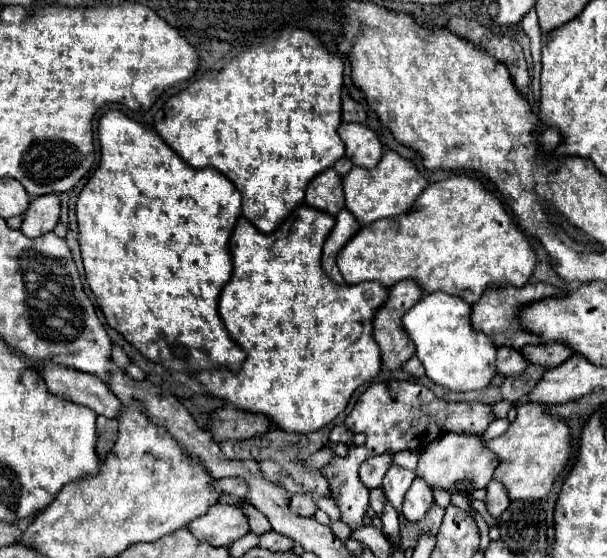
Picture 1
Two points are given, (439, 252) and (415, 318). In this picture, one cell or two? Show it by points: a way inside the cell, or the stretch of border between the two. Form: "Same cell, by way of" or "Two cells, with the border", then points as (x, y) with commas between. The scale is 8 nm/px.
Two cells, with the border (422, 295), (431, 295), (435, 292), (442, 292), (446, 295), (456, 296), (457, 298), (463, 299), (465, 300), (465, 302), (468, 302), (471, 305)

